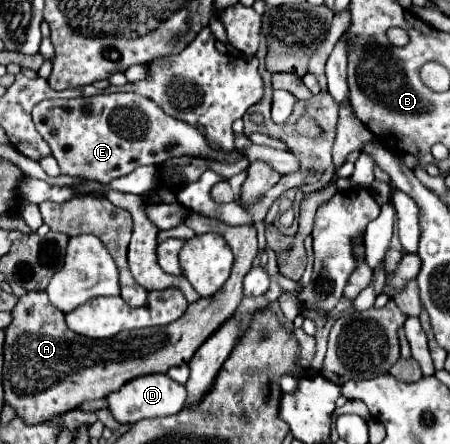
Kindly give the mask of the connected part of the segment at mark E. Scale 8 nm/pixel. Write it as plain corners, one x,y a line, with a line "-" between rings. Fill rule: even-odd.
99,93
93,97
77,97
77,99
47,99
35,105
33,109
33,123
41,137
49,143
53,157
59,163
59,169
63,175
69,177
79,177
79,179
91,179
99,183
111,183
113,179
131,173
139,165
159,165
165,159
171,157
201,157
201,159
219,159
225,163
235,163
235,159
247,159
249,163
253,161
263,161
269,163
271,169
279,173
291,173
299,167
297,159
281,149
273,147
261,147
261,145
251,145
247,151
215,151
209,147
207,139
201,135
199,129
191,127
189,123
183,123
179,119
169,117
163,113
151,99
141,97
137,93

